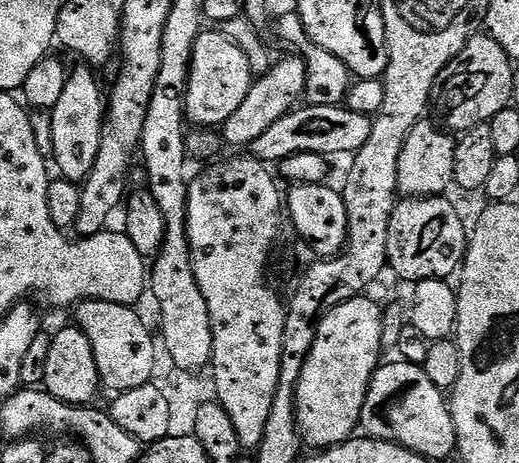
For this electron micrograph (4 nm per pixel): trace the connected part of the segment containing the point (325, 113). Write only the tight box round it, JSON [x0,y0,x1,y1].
[249,104,372,163]

